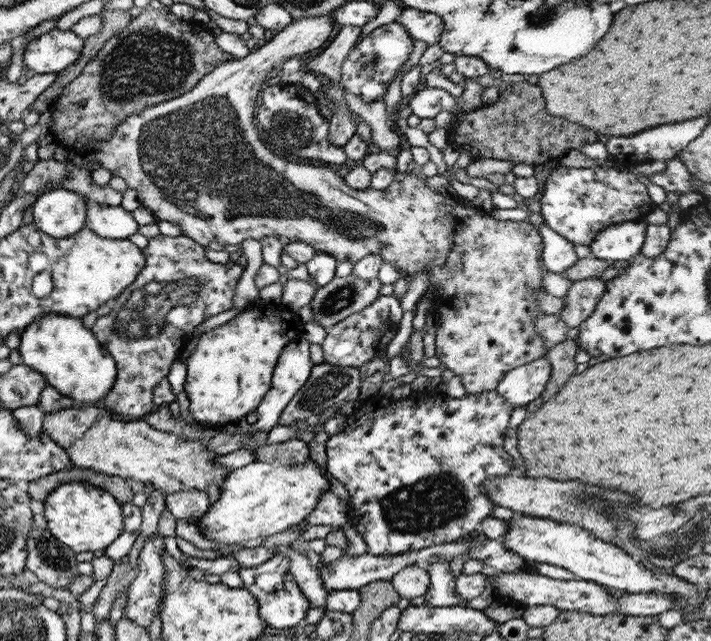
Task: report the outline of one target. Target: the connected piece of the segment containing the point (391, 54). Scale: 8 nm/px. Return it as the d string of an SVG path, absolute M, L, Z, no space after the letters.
M395 21L370 32L370 35L358 41L355 46L346 55L340 69L342 86L352 94L360 96L362 102L370 104L380 100L388 92L390 82L400 74L402 66L406 64L408 56L414 50L414 39L404 26Z

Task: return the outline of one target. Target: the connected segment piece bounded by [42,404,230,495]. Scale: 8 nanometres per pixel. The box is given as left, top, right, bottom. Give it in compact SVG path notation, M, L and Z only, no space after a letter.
M102 405L76 406L62 413L46 413L42 430L70 457L73 468L92 469L125 480L137 480L150 484L167 495L186 490L207 492L208 486L216 486L218 492L230 472L216 465L219 454L209 450L201 440L185 440L180 432L157 430L144 418L133 421L112 419Z

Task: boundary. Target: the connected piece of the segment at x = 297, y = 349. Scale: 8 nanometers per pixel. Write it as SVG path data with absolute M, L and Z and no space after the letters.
M301 337L296 341L288 342L281 350L273 373L271 388L254 411L258 421L256 422L256 428L262 428L262 430L273 429L292 398L307 384L314 366L310 361L309 348L310 343L304 337Z

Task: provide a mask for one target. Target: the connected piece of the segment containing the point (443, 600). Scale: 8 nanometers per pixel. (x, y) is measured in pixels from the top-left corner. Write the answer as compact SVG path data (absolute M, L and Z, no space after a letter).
M438 558L436 562L432 562L427 568L430 575L430 588L424 595L425 605L432 608L440 608L440 606L468 606L468 600L462 600L456 594L456 576L450 570L450 562L444 562L442 558Z

